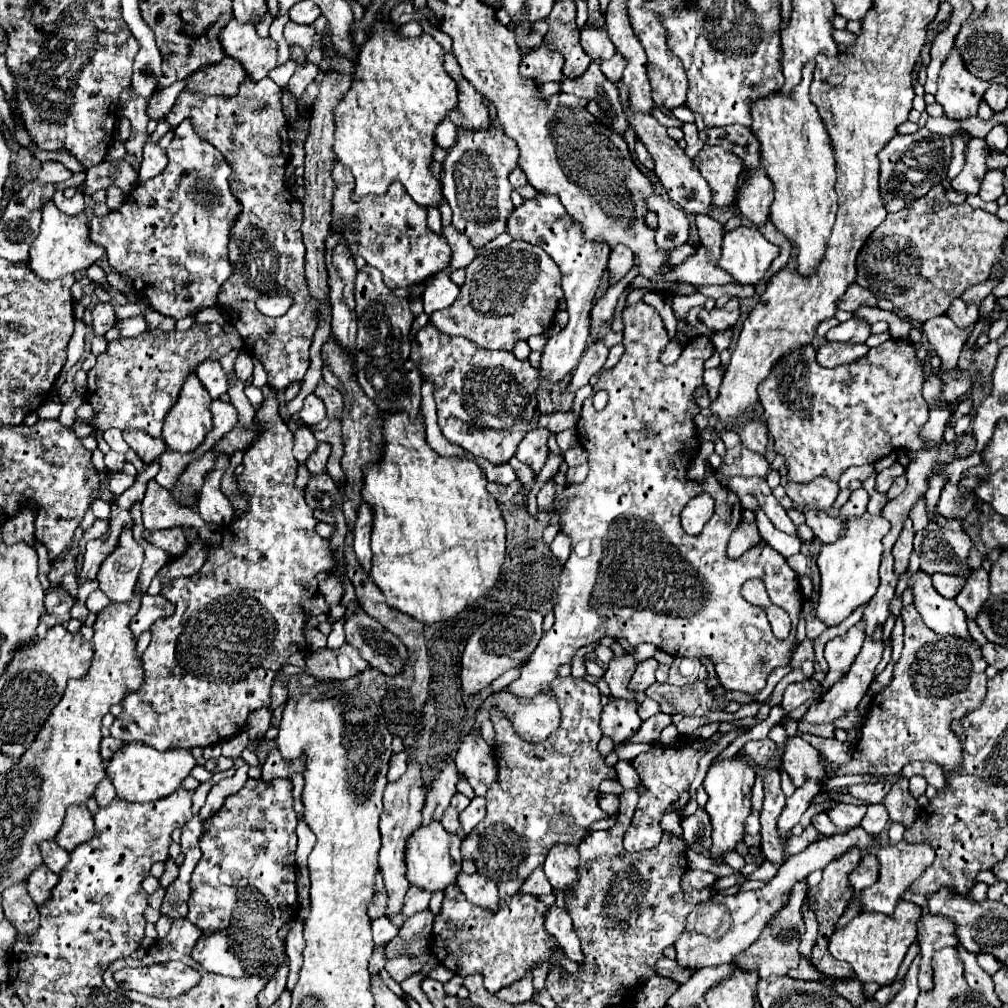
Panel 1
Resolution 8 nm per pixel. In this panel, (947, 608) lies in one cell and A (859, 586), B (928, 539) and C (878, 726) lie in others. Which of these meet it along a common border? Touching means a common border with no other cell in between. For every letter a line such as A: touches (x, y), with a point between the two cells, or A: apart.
A: apart
B: touches (925, 571)
C: touches (935, 631)

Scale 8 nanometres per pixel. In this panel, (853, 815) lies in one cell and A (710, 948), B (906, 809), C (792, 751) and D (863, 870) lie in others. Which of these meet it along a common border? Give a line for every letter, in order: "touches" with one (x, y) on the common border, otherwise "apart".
A: touches (848, 829)
B: apart
C: apart
D: apart

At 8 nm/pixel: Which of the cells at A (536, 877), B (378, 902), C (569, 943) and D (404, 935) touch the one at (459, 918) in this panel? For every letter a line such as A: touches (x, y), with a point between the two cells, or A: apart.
A: touches (528, 893)
B: apart
C: touches (543, 924)
D: touches (431, 934)

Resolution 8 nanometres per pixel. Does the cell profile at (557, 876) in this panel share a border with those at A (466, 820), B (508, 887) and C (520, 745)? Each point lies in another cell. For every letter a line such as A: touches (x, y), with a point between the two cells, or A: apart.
A: apart
B: apart
C: touches (554, 845)

